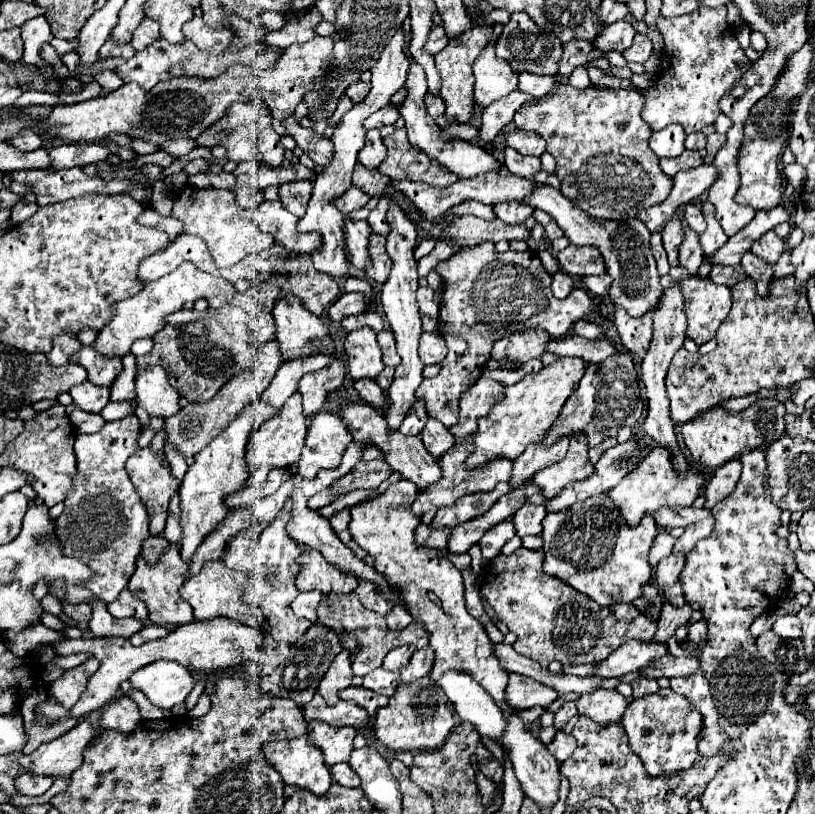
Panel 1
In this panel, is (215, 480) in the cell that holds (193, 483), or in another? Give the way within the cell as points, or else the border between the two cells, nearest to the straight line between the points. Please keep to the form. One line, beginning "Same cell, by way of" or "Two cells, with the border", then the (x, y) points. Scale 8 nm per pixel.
Same cell, by way of (193, 485)

